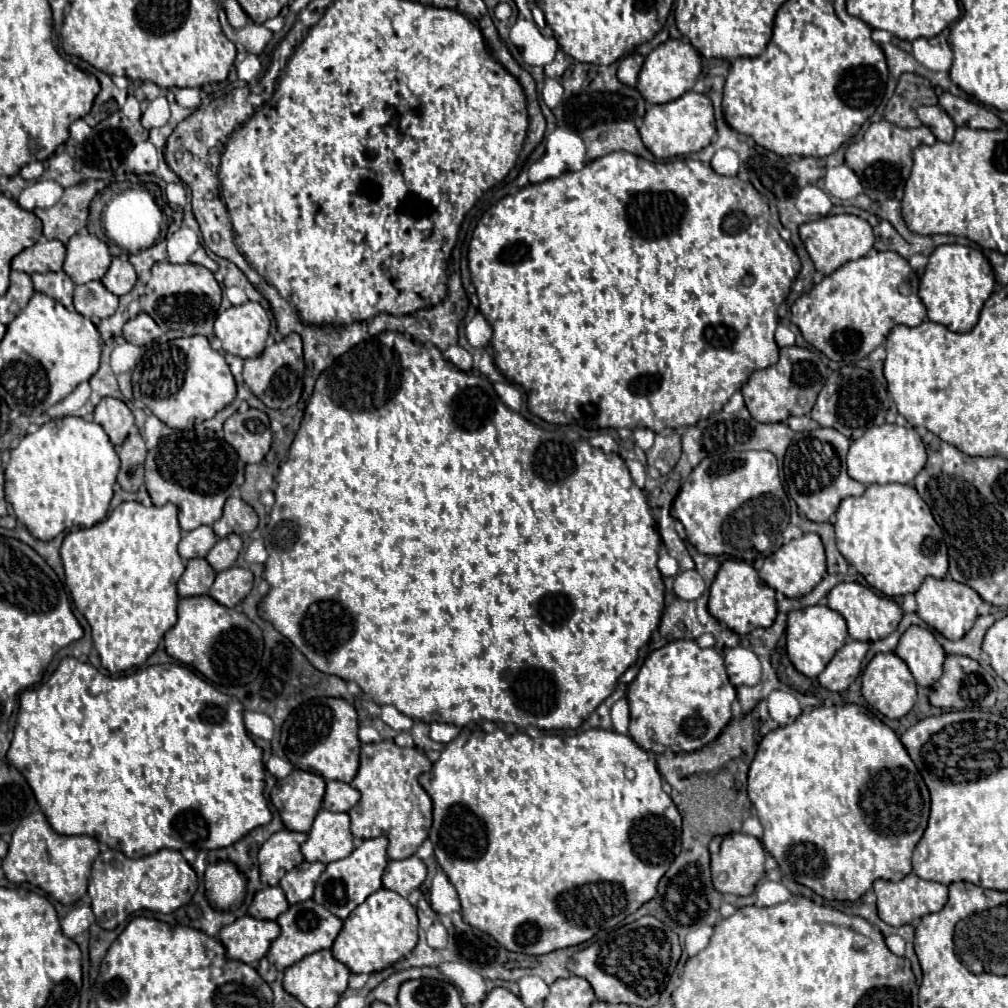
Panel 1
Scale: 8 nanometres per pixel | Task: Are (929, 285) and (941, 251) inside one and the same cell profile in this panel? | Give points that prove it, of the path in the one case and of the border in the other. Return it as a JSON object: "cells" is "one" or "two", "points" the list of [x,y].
{"cells":"one","points":[[933,279],[941,267]]}

